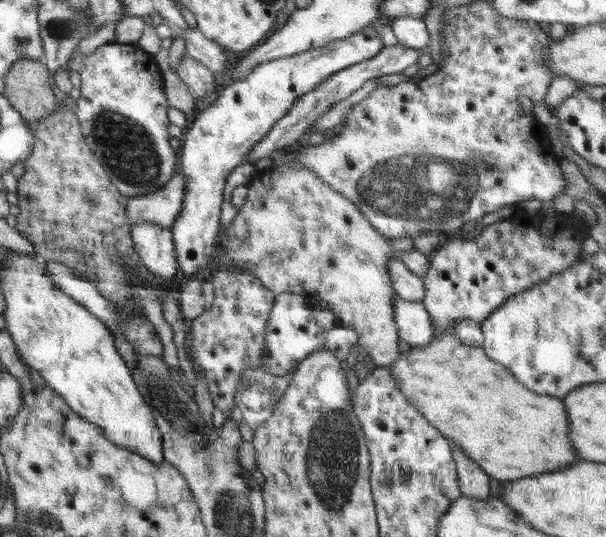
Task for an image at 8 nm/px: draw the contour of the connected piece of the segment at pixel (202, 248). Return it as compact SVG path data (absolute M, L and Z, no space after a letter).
M368 26L358 33L333 41L324 47L261 63L240 81L224 87L223 91L213 101L200 108L200 113L192 123L192 129L186 131L183 136L180 165L187 184L185 185L186 191L182 209L176 221L170 227L171 232L175 233L178 264L184 281L185 277L187 280L194 273L206 271L208 263L212 261L212 255L214 255L214 249L216 249L216 239L219 238L218 217L220 217L220 203L224 201L223 189L227 175L230 175L230 172L237 165L243 163L254 145L270 133L270 129L281 117L286 115L292 104L302 94L312 91L329 75L378 55L383 47L382 37L375 32L375 29Z

